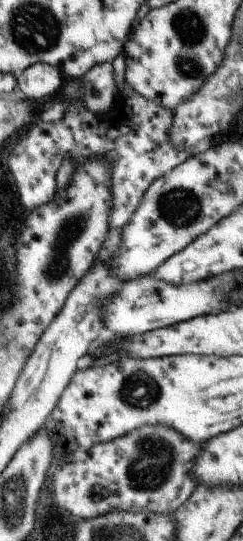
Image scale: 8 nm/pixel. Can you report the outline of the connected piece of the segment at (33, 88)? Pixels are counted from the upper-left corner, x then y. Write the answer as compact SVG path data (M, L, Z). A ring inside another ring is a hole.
M36 63L17 77L17 87L30 99L42 99L58 93L66 79L59 69L49 64Z

